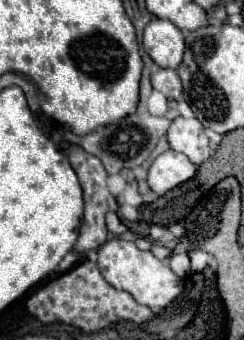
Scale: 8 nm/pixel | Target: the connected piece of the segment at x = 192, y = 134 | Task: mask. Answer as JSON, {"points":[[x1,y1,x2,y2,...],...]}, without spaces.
{"points":[[195,117,173,119,171,127,169,127,169,133,167,133,167,139,169,139,171,149,185,153,195,165,201,165,205,159,211,157,205,127]]}

